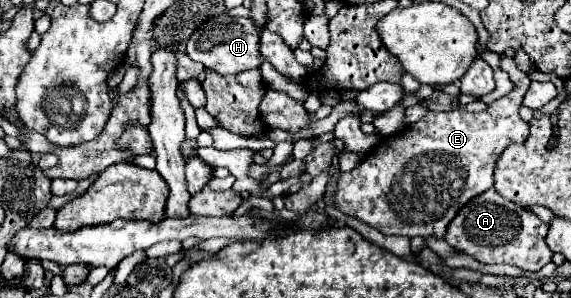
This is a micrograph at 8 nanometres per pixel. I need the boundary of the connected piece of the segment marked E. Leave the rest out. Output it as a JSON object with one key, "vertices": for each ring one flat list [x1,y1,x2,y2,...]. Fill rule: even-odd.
{"vertices":[[502,56,500,66,516,84,508,96,492,102,480,114,428,112,416,124,384,138,354,170,340,174,338,208,388,236,444,238,458,210,494,184,492,170,502,150,512,142,524,142,528,136,528,124,520,120,518,106,530,78,516,68,512,58]]}

